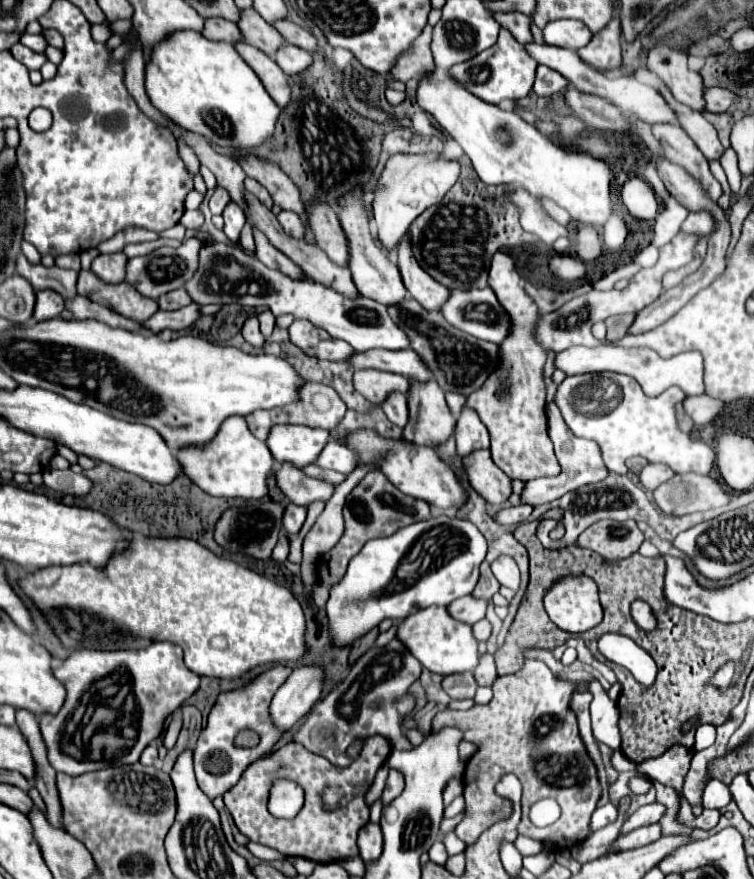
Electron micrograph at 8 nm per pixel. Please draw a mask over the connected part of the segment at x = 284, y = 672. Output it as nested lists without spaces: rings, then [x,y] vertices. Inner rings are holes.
[[[274,667],[266,673],[262,673],[254,683],[250,683],[244,689],[238,691],[226,691],[222,695],[218,695],[216,705],[212,707],[210,715],[208,715],[208,725],[202,731],[198,745],[194,749],[194,771],[196,771],[196,781],[198,787],[210,797],[218,797],[224,795],[228,789],[232,789],[238,779],[242,777],[244,769],[254,763],[258,757],[262,757],[280,737],[278,731],[274,731],[274,727],[270,727],[270,715],[268,715],[268,707],[270,707],[270,699],[274,697],[274,691],[286,681],[286,677],[290,675],[290,669],[286,667]],[[242,729],[252,729],[254,733],[258,733],[260,743],[256,747],[244,749],[244,747],[236,747],[234,739]]]

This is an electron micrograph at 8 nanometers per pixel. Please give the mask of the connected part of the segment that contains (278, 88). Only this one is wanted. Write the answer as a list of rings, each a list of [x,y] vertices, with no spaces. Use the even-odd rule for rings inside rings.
[[[236,43],[236,51],[242,55],[242,59],[254,69],[254,73],[260,77],[262,85],[270,93],[270,97],[276,101],[278,107],[288,107],[290,105],[290,83],[288,75],[270,59],[266,53],[258,51],[256,47],[248,43]]]

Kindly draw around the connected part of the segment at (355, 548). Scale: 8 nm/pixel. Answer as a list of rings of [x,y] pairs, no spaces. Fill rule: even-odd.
[[[370,471],[362,479],[362,483],[358,483],[358,487],[354,487],[350,491],[350,495],[346,497],[342,513],[344,513],[344,533],[342,533],[340,541],[330,549],[330,559],[328,559],[328,553],[326,553],[318,559],[318,565],[316,565],[318,579],[312,585],[312,599],[314,599],[316,607],[320,607],[320,609],[326,605],[330,589],[344,577],[344,571],[346,571],[350,559],[354,555],[358,555],[358,551],[364,547],[364,543],[368,543],[370,539],[376,539],[376,537],[390,537],[392,533],[396,533],[398,529],[402,529],[406,525],[428,519],[430,517],[430,507],[424,501],[408,497],[402,491],[398,491],[386,479],[384,473]]]

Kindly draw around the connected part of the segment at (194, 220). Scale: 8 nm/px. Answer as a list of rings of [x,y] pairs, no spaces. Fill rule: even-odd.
[[[186,211],[186,213],[182,215],[180,223],[182,223],[186,229],[190,229],[190,231],[198,231],[198,229],[202,227],[202,223],[204,223],[204,217],[202,217],[200,211]]]

